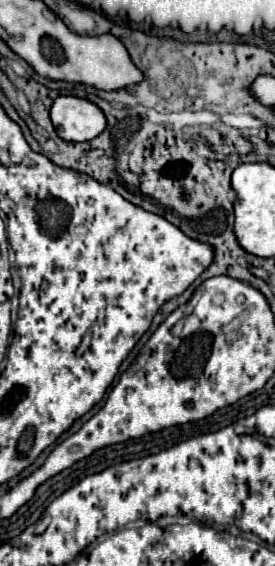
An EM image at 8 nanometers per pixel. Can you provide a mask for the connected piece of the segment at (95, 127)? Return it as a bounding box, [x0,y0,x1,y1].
[51,96,107,142]

